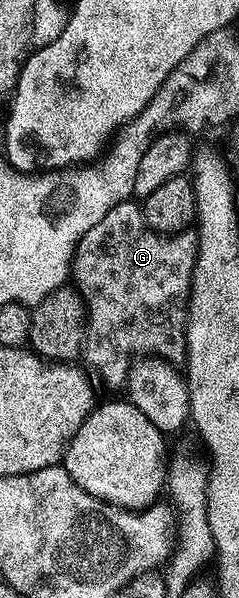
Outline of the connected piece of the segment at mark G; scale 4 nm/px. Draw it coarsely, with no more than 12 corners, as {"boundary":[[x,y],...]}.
{"boundary":[[134,200],[71,261],[81,357],[109,388],[136,355],[187,351],[198,232],[155,233]]}

